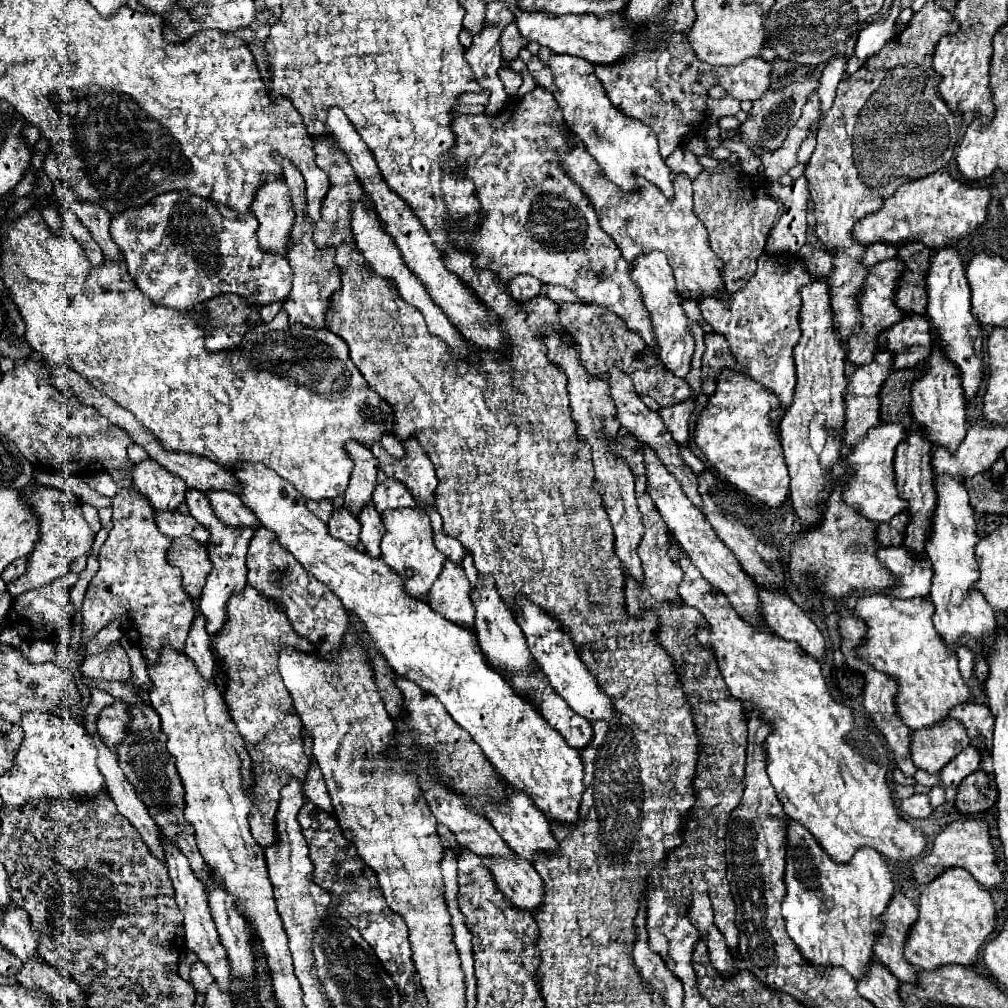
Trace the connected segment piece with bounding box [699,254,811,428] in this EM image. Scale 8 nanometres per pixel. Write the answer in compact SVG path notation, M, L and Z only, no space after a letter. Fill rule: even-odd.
M763 254L759 258L759 266L755 276L737 292L725 292L727 298L721 298L721 292L715 296L703 298L699 310L703 318L711 324L713 332L725 336L729 342L731 354L737 358L737 368L743 370L749 378L765 386L767 390L775 392L781 400L783 408L775 408L769 412L769 420L773 426L779 426L779 418L789 402L789 396L795 390L795 364L791 358L793 346L797 344L801 330L799 330L799 310L801 298L799 288L811 280L811 274L797 264L793 254Z

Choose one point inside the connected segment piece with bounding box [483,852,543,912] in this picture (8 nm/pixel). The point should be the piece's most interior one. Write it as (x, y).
(516, 878)

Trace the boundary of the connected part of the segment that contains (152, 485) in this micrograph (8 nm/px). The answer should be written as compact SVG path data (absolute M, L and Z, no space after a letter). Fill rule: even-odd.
M143 460L133 468L135 490L147 496L159 512L175 512L185 500L185 482L153 460Z

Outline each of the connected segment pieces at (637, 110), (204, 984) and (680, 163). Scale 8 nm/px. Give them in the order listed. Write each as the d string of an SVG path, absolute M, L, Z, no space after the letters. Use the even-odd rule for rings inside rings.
M663 30L659 42L659 48L639 48L629 54L629 58L621 58L617 66L595 66L595 72L613 106L625 116L641 120L655 132L663 158L681 146L687 136L701 130L707 118L707 90L713 84L723 86L725 92L737 100L757 100L767 92L771 64L761 58L747 58L747 62L737 66L709 66L697 60L693 48L681 34L673 34L673 30Z
M199 960L191 966L191 982L199 994L205 994L205 988L209 988L213 984L213 976Z
M683 146L671 154L671 158L665 160L665 164L671 168L671 172L683 172L687 174L691 180L703 170L703 166L697 162L697 156L689 150L685 150Z

